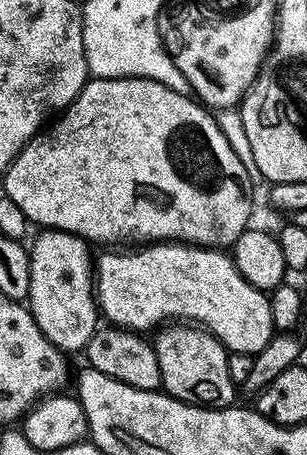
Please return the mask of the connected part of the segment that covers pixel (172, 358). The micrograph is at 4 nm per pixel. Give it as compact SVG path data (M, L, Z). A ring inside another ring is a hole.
M164 325L155 332L154 346L158 357L158 369L162 369L161 388L178 401L192 403L196 407L231 407L237 402L237 384L233 383L228 368L229 350L219 343L210 331L195 325Z

